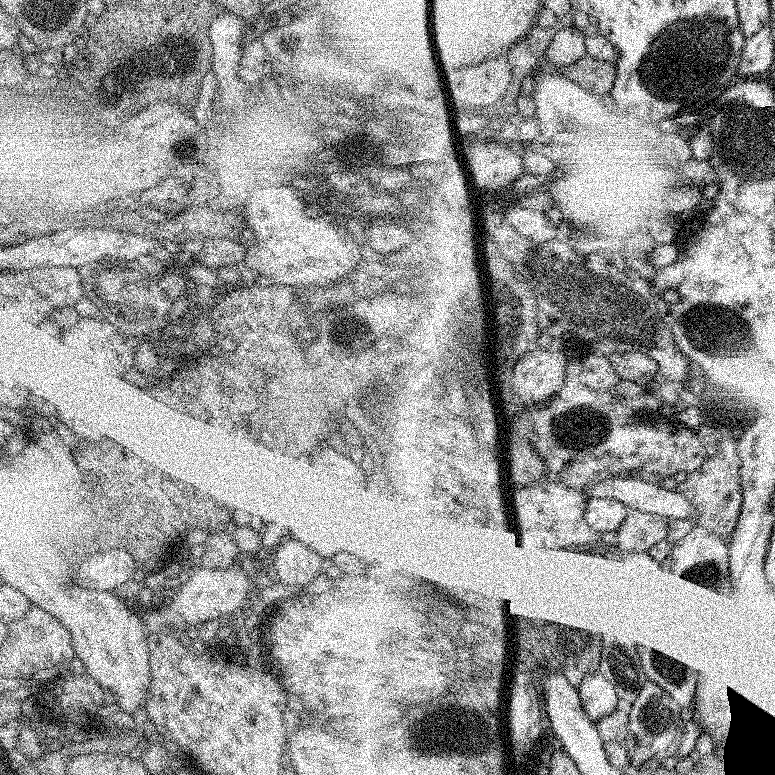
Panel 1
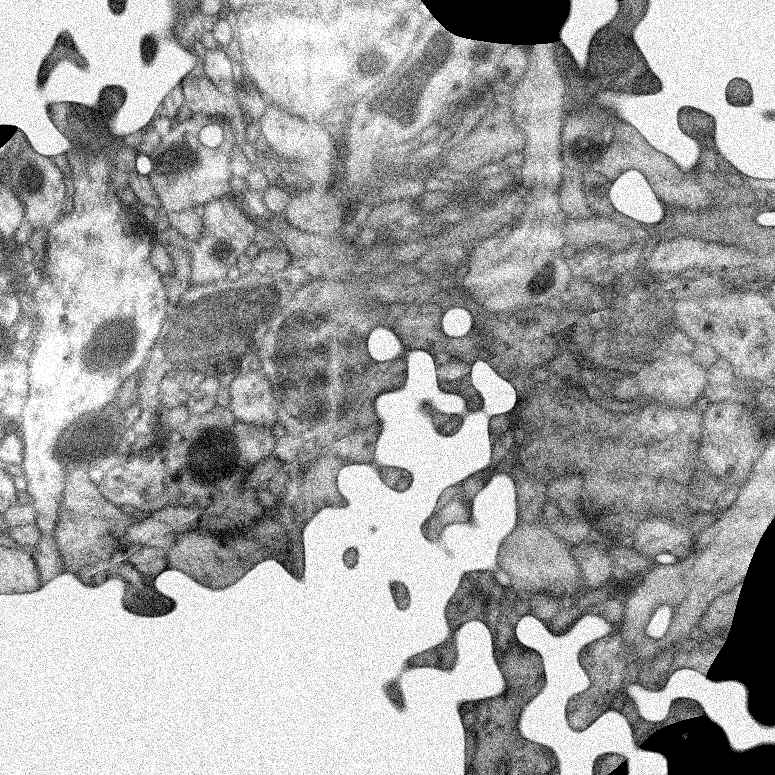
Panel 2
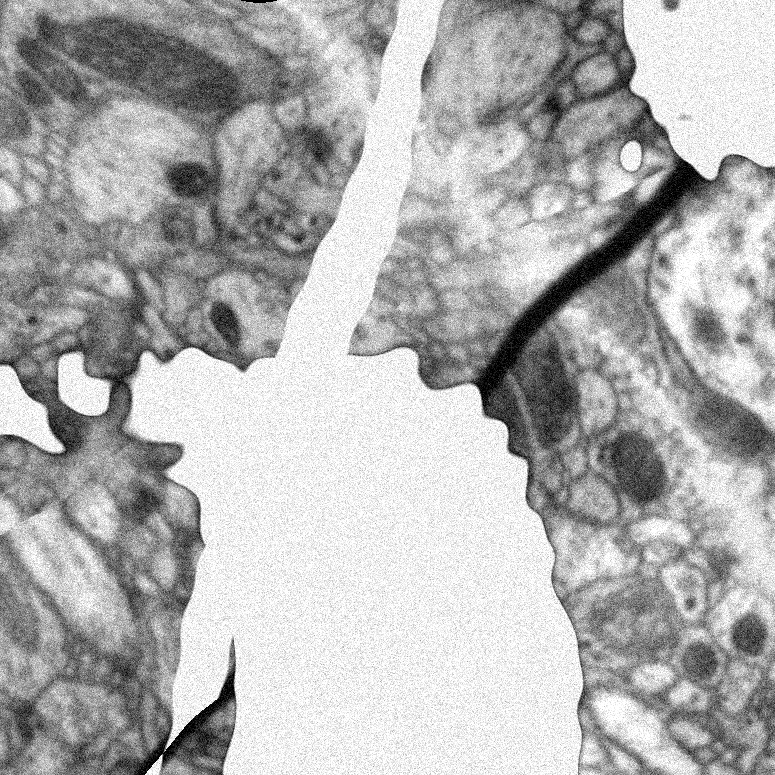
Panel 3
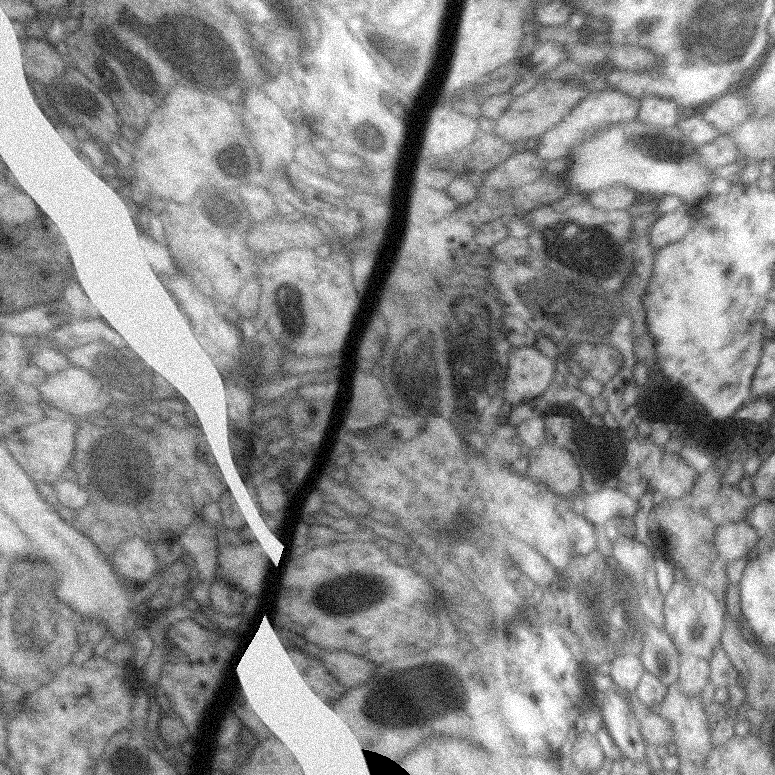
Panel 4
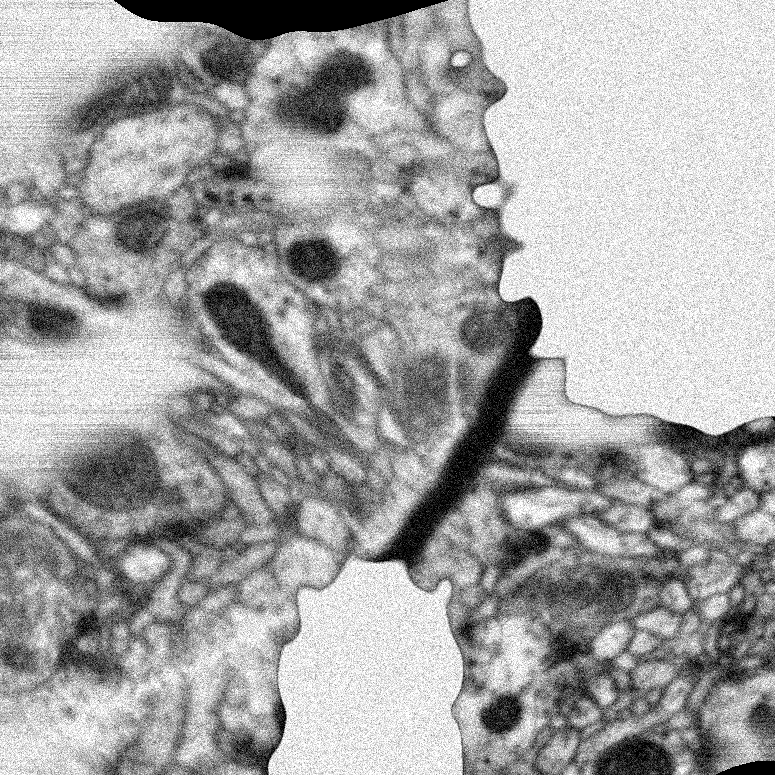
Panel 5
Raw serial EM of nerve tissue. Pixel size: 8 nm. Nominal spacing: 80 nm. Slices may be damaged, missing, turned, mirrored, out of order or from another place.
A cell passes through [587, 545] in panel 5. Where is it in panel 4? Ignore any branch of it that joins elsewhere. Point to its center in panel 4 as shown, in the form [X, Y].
[639, 564]

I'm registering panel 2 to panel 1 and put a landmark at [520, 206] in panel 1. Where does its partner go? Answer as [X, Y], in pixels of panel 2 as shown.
[283, 246]

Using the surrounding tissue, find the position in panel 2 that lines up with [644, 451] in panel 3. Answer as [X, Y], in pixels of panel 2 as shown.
[203, 441]

